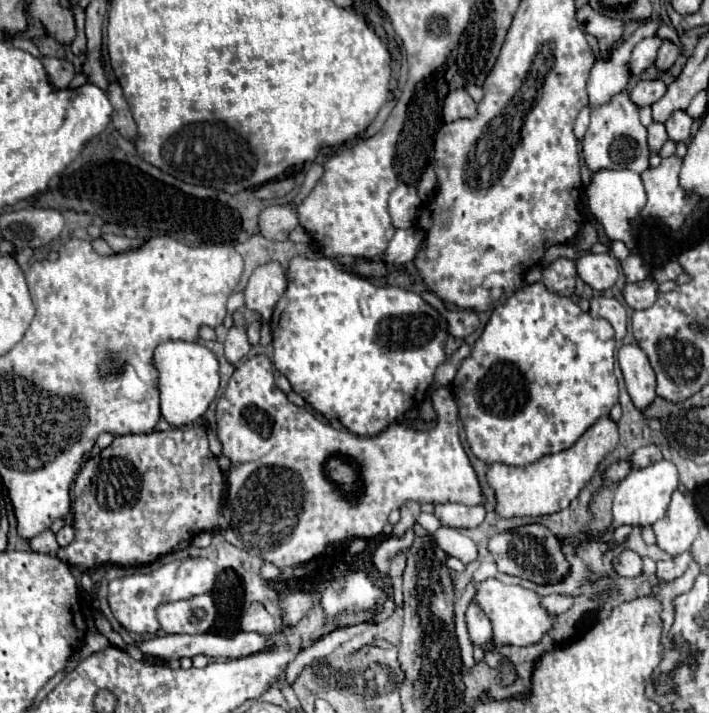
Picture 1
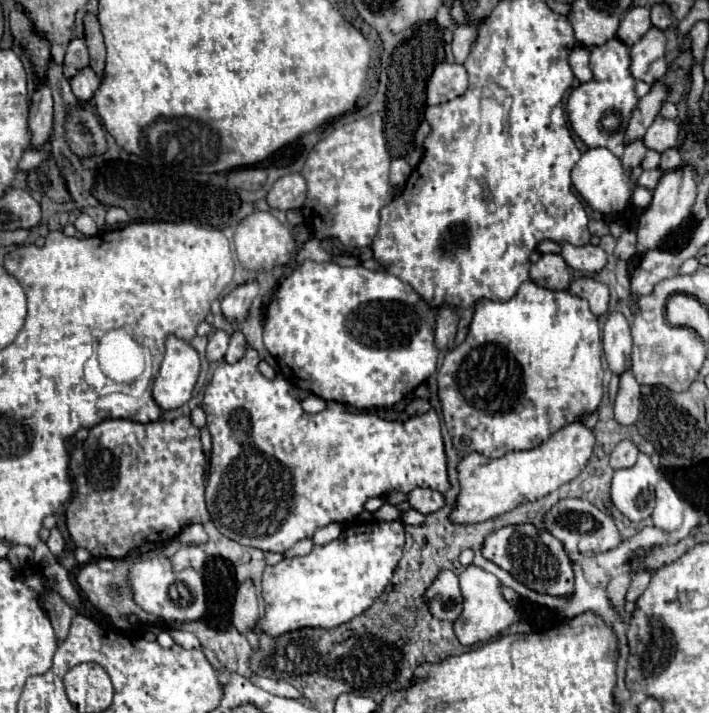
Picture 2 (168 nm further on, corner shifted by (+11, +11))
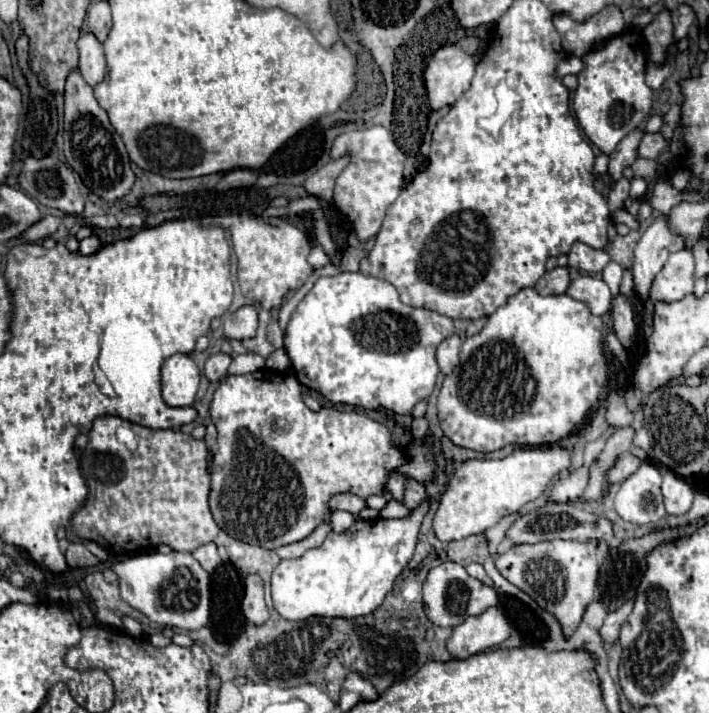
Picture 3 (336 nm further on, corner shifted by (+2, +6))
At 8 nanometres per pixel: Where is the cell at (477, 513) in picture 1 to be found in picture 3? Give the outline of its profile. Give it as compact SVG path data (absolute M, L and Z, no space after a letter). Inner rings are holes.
M405 479L405 491L403 491L403 505L409 509L415 509L423 499L427 499L425 487L417 479Z

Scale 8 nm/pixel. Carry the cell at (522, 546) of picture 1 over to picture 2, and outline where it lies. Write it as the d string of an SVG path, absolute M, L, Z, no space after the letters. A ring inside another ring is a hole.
M518 524L518 526L504 526L500 530L490 532L484 538L482 554L486 560L492 560L506 572L510 572L516 580L520 580L524 586L554 594L554 596L570 596L574 588L574 572L570 564L570 556L552 534L538 530L534 524Z

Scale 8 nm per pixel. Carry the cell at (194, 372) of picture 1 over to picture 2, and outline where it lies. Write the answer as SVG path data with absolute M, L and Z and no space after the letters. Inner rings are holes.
M176 336L166 338L166 352L156 374L152 396L162 410L178 410L184 406L196 386L200 374L198 352Z

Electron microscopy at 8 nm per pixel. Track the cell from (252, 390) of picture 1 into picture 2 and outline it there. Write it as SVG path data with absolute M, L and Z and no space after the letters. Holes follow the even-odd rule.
M252 346L236 364L222 362L214 370L202 402L206 428L212 436L206 502L214 526L226 538L264 552L286 552L298 540L312 538L318 528L360 516L370 498L394 490L408 494L412 488L430 488L442 494L450 490L448 458L434 408L406 422L388 422L371 411L350 412L338 402L328 402L322 412L308 414L288 392L286 380L280 374L276 380L264 378L258 364L260 356Z

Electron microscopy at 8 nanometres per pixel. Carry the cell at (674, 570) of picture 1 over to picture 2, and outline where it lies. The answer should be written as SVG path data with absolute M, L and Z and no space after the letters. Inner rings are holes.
M638 570L636 576L634 576L634 580L632 580L632 584L630 584L630 588L628 588L626 600L628 600L628 602L634 602L634 600L644 592L644 588L648 588L650 578L652 578L652 572L648 572L648 570Z

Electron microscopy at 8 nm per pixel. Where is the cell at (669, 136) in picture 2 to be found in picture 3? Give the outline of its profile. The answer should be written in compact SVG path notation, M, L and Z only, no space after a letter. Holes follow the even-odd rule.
M661 133L643 135L643 139L641 139L641 143L639 143L639 149L637 149L637 155L639 155L639 157L645 157L645 159L655 159L665 145L667 145L667 143L665 143L665 139L661 137Z

